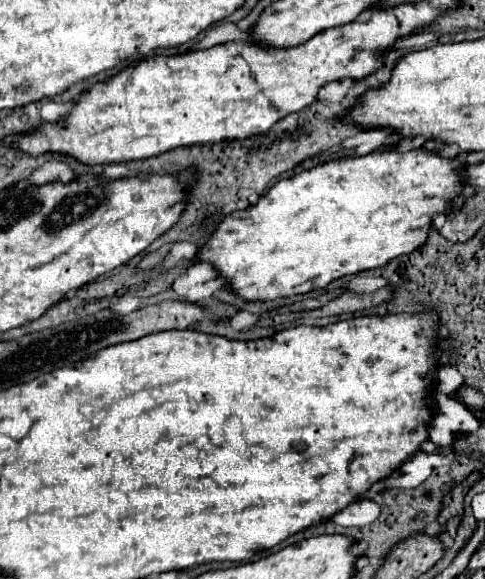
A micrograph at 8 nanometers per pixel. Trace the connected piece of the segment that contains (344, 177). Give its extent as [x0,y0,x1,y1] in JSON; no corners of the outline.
[195,149,463,301]

